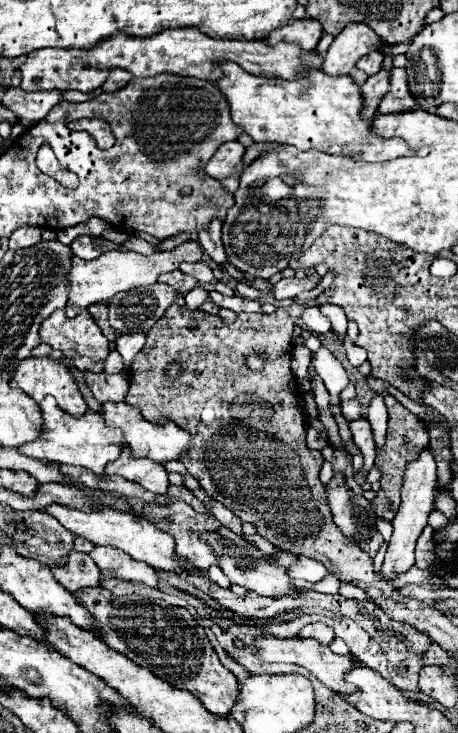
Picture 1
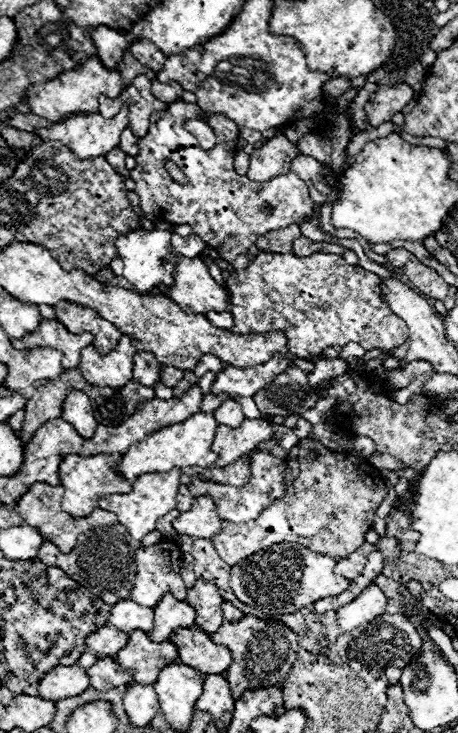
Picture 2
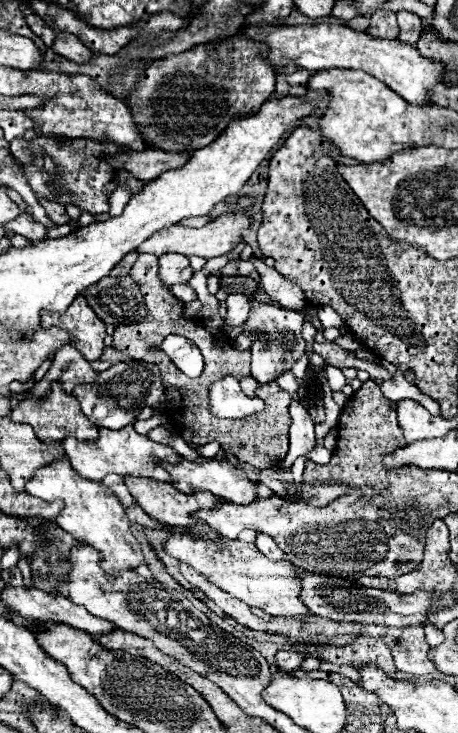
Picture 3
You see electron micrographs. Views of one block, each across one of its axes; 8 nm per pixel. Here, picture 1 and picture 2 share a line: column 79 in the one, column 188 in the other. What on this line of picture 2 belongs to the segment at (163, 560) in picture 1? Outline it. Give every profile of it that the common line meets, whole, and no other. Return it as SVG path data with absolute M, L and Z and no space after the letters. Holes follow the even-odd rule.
M202 494L192 500L192 508L180 514L172 522L172 526L178 534L196 536L196 538L212 538L220 534L222 520L216 514L216 504L212 502L212 498L208 498L208 494Z

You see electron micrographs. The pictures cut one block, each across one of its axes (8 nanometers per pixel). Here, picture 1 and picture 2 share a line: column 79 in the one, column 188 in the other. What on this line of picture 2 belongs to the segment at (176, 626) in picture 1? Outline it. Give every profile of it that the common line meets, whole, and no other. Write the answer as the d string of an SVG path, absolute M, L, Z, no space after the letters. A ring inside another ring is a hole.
M198 580L188 590L186 602L192 608L196 608L196 614L198 614L196 616L196 626L206 630L208 634L214 634L222 626L222 622L224 622L224 618L222 618L224 598L220 598L216 584Z

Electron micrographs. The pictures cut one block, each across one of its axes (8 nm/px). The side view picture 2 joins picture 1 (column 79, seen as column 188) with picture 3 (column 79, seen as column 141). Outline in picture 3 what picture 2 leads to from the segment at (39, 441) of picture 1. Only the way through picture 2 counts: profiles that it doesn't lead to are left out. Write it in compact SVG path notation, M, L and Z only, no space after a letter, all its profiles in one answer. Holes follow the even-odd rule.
M126 426L122 430L106 430L100 428L100 438L92 442L80 442L74 436L64 438L64 450L66 458L70 460L72 468L88 480L102 480L106 474L118 474L118 476L140 476L140 478L152 478L160 482L170 482L170 474L162 468L162 462L180 462L182 456L176 454L174 448L156 444L148 436L138 434L132 426Z

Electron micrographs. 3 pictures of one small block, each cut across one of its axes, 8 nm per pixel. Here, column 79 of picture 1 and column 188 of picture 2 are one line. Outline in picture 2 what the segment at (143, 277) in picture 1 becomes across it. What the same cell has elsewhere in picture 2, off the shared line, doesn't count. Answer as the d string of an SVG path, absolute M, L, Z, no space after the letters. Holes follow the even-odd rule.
M196 256L196 258L180 258L180 262L178 262L178 266L176 266L176 278L174 278L174 288L172 288L172 292L170 292L170 298L172 298L184 312L188 312L188 314L208 314L208 310L212 310L212 312L224 312L224 310L228 310L228 306L230 306L230 294L228 294L228 290L226 290L224 286L220 286L220 284L210 276L208 266L202 262L200 256Z

